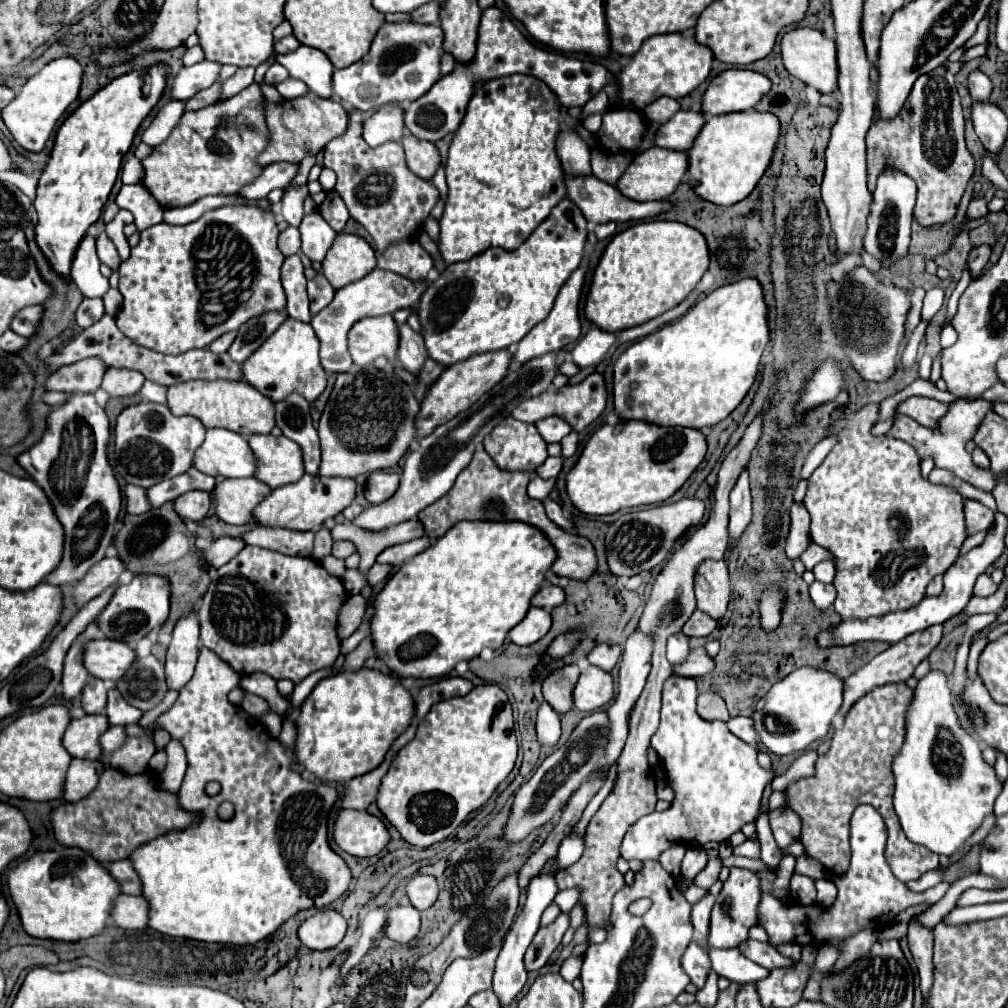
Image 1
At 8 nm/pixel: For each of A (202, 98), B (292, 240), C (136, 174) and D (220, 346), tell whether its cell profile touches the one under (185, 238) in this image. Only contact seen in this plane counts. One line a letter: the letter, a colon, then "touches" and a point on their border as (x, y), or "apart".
A: apart
B: touches (277, 246)
C: apart
D: touches (220, 336)

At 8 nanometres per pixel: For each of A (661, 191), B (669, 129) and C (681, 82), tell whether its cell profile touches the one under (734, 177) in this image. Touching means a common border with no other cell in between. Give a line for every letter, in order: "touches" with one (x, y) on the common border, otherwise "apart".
A: touches (688, 165)
B: touches (697, 133)
C: apart

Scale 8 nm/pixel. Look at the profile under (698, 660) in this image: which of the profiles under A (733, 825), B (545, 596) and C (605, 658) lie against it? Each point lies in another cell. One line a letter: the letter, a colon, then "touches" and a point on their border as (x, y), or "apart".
A: touches (683, 675)
B: apart
C: apart

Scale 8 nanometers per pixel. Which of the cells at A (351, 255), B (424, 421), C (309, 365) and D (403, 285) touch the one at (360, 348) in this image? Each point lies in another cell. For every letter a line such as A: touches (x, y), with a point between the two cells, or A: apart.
A: apart
B: apart
C: apart
D: touches (351, 327)

